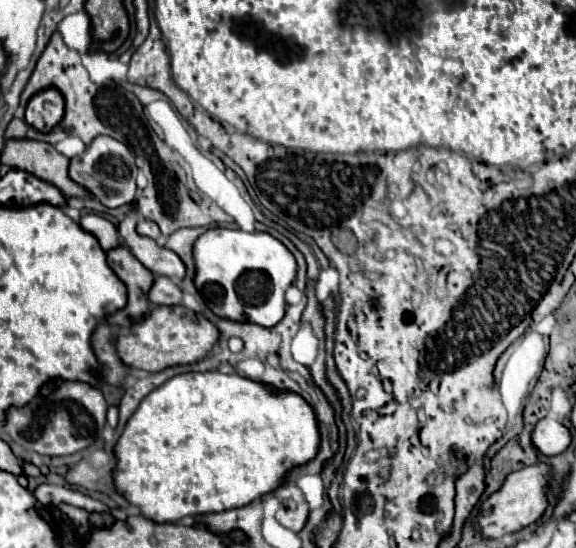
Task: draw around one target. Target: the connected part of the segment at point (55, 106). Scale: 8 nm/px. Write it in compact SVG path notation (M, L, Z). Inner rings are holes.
M43 89L27 103L25 121L41 133L51 131L63 117L63 95L57 89Z

